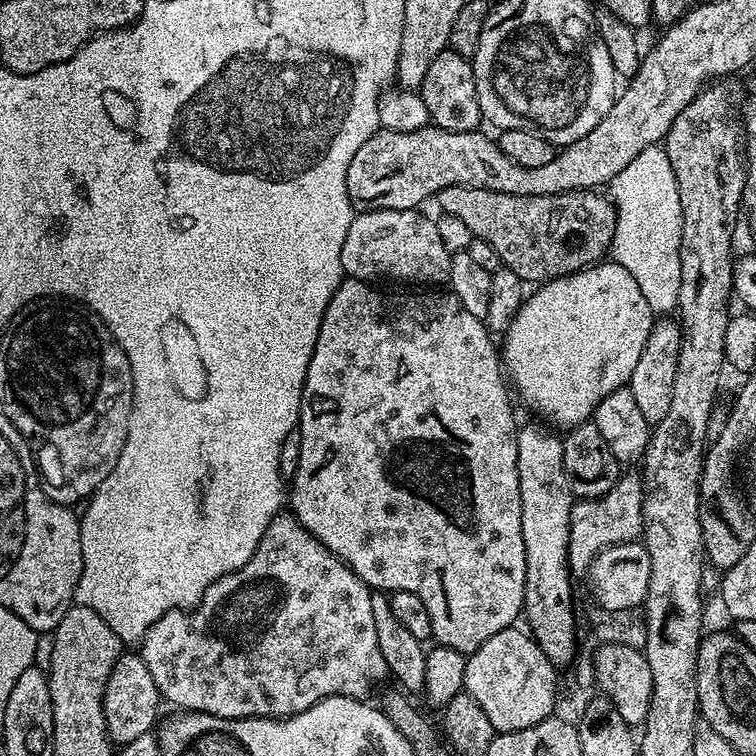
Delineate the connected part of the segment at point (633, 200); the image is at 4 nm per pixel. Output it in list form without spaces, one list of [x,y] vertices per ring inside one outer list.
[[[653,146],[642,150],[642,154],[638,154],[638,158],[634,158],[634,162],[630,162],[630,166],[626,166],[626,170],[622,170],[622,174],[618,174],[613,178],[610,185],[610,199],[616,205],[616,225],[614,226],[614,238],[612,239],[612,247],[610,249],[611,259],[626,270],[630,270],[630,278],[634,278],[634,282],[638,282],[638,290],[642,290],[642,294],[646,294],[646,302],[650,302],[650,310],[653,314],[668,314],[676,308],[678,302],[678,286],[680,285],[680,243],[682,242],[682,202],[678,202],[678,182],[674,182],[674,170],[670,166],[670,158],[664,152],[663,147]]]

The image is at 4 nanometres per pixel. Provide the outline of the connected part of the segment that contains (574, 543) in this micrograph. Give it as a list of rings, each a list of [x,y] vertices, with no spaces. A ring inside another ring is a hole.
[[[621,475],[619,482],[606,494],[592,500],[577,499],[572,505],[568,567],[573,573],[587,573],[588,567],[602,550],[615,544],[631,544],[644,530],[644,482],[639,475]]]

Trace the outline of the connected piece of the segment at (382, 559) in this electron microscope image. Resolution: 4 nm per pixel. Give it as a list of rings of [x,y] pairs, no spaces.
[[[341,280],[322,318],[302,390],[298,425],[302,434],[302,458],[298,458],[298,470],[290,477],[290,512],[369,589],[389,594],[418,594],[430,614],[431,639],[439,647],[470,654],[478,650],[486,638],[494,638],[494,634],[513,627],[524,610],[526,542],[522,542],[522,498],[518,490],[518,423],[512,417],[512,404],[508,401],[510,388],[502,371],[502,356],[497,345],[496,348],[492,345],[494,336],[488,331],[487,323],[470,314],[452,291],[379,292],[376,288],[379,287],[362,280]]]

